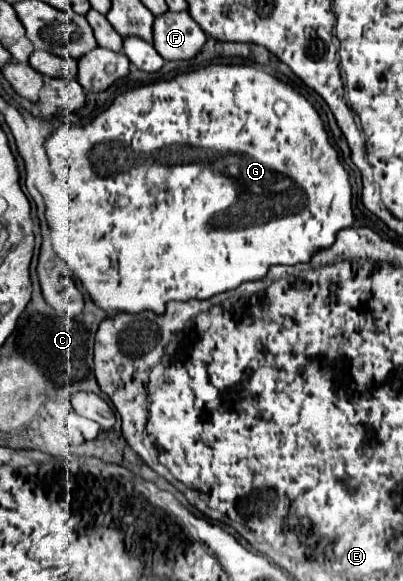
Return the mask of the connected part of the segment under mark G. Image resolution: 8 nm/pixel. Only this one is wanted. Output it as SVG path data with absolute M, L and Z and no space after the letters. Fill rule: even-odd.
M206 65L194 71L178 73L172 79L160 79L150 85L140 85L118 95L108 109L94 117L94 121L80 127L63 123L48 139L37 138L28 137L34 159L34 169L30 173L34 189L40 191L42 215L46 217L48 227L48 233L42 233L40 223L42 245L37 274L70 275L74 285L76 281L80 281L94 305L100 307L108 317L116 317L118 313L144 311L162 315L168 301L210 299L214 295L236 289L244 281L264 279L272 265L308 263L314 253L332 247L332 241L336 241L338 231L354 227L352 185L348 179L348 171L343 167L339 153L332 145L318 111L296 89L268 75L264 69L256 65ZM280 199L284 199L284 205L288 207L286 213L280 213L278 209Z

